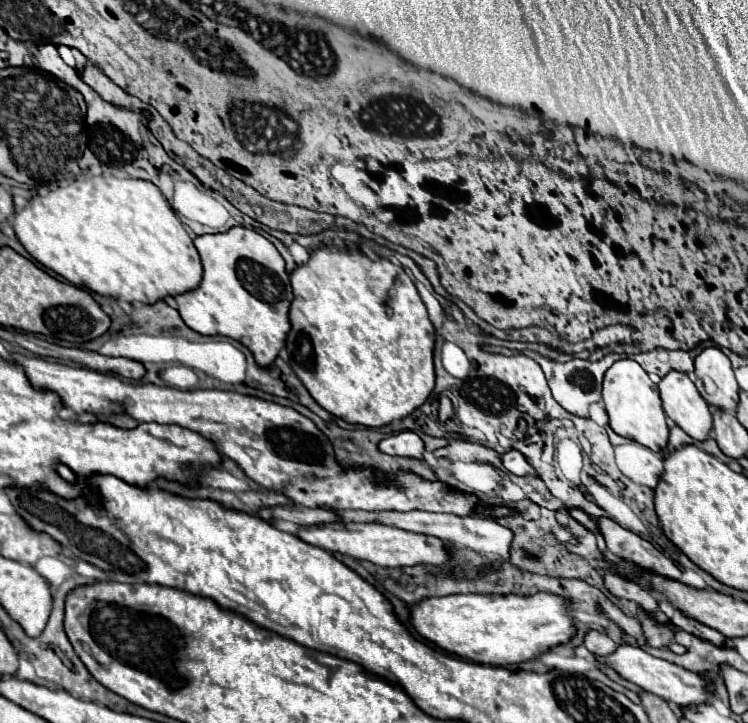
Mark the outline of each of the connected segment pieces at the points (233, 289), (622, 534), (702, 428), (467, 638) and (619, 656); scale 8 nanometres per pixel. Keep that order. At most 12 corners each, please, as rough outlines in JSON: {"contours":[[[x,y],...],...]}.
{"contours":[[[247,227],[195,237],[203,281],[185,325],[257,365],[291,331],[283,257]],[[595,517],[607,549],[647,571],[681,579],[679,567],[647,539]],[[679,371],[659,383],[663,409],[689,437],[705,441],[711,409]],[[447,595],[409,623],[461,659],[511,665],[569,641],[561,597]],[[637,645],[595,659],[677,705],[707,703],[703,679]]]}

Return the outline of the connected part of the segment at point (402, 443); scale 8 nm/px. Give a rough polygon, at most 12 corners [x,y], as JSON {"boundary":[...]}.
{"boundary":[[413,431],[379,443],[387,455],[423,459],[425,445]]}

